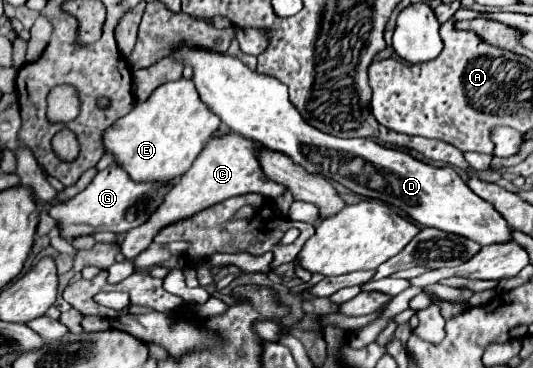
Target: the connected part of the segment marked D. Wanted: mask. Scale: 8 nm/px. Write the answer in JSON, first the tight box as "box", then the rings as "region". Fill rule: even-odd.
{"box":[174,49,512,245],"region":[[[184,49],[184,53],[174,55],[178,61],[192,65],[200,99],[222,119],[230,131],[258,141],[272,151],[288,155],[308,173],[334,179],[362,197],[382,199],[384,203],[402,209],[424,227],[456,233],[480,245],[504,243],[510,239],[512,229],[502,215],[496,213],[496,209],[492,209],[492,205],[480,199],[474,191],[470,191],[470,187],[452,167],[428,165],[404,151],[382,147],[370,139],[340,139],[314,129],[290,103],[288,87],[284,83],[270,75],[250,71],[236,57],[202,53],[200,49]]]}

